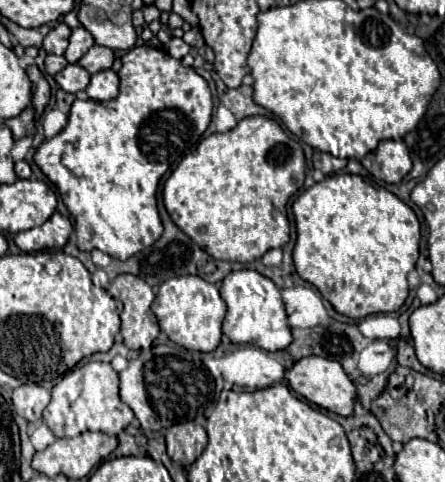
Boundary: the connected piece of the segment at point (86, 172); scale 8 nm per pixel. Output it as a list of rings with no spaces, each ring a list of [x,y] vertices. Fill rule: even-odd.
[[[138,45],[122,57],[118,77],[118,97],[106,103],[74,101],[68,125],[38,147],[34,161],[58,187],[74,217],[80,251],[100,249],[126,261],[160,239],[164,231],[156,205],[160,179],[172,169],[170,155],[176,159],[186,153],[208,129],[212,95],[194,69],[148,45]]]

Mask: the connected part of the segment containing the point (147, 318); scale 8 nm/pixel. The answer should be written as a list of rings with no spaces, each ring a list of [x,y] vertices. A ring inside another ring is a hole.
[[[118,275],[110,283],[108,293],[124,303],[120,315],[124,345],[134,351],[148,351],[160,333],[158,319],[150,309],[156,297],[152,287],[136,275]]]

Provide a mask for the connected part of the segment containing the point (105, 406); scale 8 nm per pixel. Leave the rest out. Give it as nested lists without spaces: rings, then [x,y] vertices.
[[[88,361],[70,369],[52,389],[52,401],[44,409],[44,421],[56,437],[76,437],[82,431],[118,435],[132,419],[132,409],[118,395],[118,373],[110,363],[98,361]]]

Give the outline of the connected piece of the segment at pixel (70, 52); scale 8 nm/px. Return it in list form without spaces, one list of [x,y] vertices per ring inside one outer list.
[[[78,27],[72,31],[70,35],[70,45],[64,53],[64,57],[68,59],[68,63],[76,63],[82,59],[82,55],[86,55],[86,51],[94,45],[94,39],[92,35],[84,29],[84,27]]]

